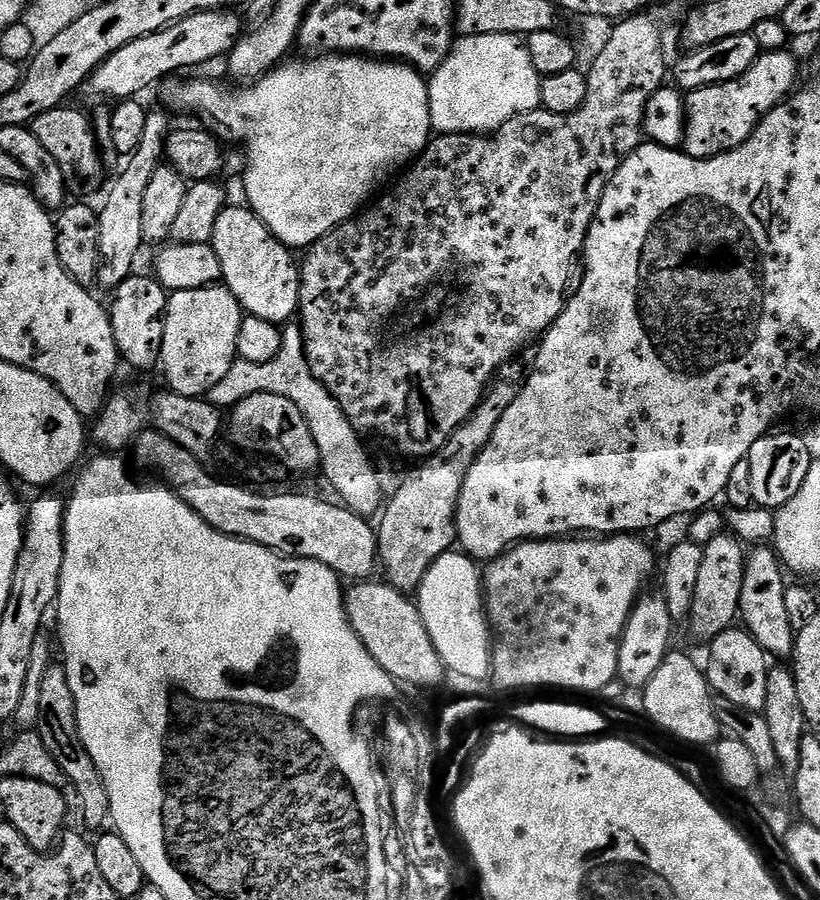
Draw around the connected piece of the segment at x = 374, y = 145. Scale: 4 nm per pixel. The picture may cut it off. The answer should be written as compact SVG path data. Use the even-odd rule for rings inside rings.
M329 54L326 56L318 56L315 58L302 58L304 60L296 62L294 64L288 64L289 62L281 63L279 66L272 69L271 72L267 72L266 75L261 76L259 80L249 83L247 86L236 86L236 89L231 92L228 88L223 88L220 84L215 84L212 80L180 80L184 78L176 78L171 81L172 85L164 92L164 100L173 108L176 112L193 112L197 116L199 123L203 125L207 131L211 132L217 140L221 142L227 142L229 140L232 144L241 144L244 147L244 156L248 159L248 165L244 168L244 196L246 199L247 207L251 208L257 218L267 226L274 233L275 236L282 241L290 250L307 250L314 242L318 242L318 238L322 238L330 230L334 230L342 222L353 219L373 199L372 191L387 178L391 172L399 173L405 166L411 165L415 161L416 157L428 147L430 143L430 137L433 135L432 123L430 122L430 102L428 101L428 80L425 79L421 73L417 72L415 68L403 63L393 62L383 58L369 58L363 54Z

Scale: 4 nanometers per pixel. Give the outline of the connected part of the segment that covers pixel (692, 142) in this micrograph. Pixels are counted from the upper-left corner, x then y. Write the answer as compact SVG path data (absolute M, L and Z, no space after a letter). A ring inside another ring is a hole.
M788 50L761 52L754 66L750 66L750 70L738 79L687 93L683 151L695 160L709 160L712 156L742 146L764 115L788 99L797 87L796 75L800 68L790 53Z

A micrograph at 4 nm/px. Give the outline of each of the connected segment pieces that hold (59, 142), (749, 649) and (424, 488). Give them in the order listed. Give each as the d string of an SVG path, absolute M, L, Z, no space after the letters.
M61 106L46 110L46 114L38 114L30 125L32 133L46 146L46 154L58 162L64 175L64 187L73 197L88 198L91 192L105 187L105 167L100 159L100 148L96 145L96 134L92 131L92 121L87 115L83 116L76 108Z
M733 626L727 628L722 634L718 634L712 641L708 652L708 668L706 664L706 675L708 678L708 686L712 689L716 696L726 698L730 702L734 702L734 706L742 706L751 712L763 713L766 706L766 678L770 667L770 657L768 653L762 650L762 646L758 646L758 642L754 642L754 638L745 632L743 627Z
M493 383L480 404L469 414L466 422L454 430L454 434L444 443L444 447L431 457L421 468L416 468L400 484L396 493L387 497L379 513L380 526L375 529L378 564L383 570L383 579L392 587L405 594L419 589L426 570L442 553L449 551L457 543L456 539L456 503L464 475L468 472L478 454L494 434L494 426L502 414L514 402L517 385Z

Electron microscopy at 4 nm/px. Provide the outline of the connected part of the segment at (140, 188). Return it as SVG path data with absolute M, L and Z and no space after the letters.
M149 111L146 118L146 130L142 134L142 143L132 156L127 157L124 169L116 181L109 183L106 188L108 201L104 208L99 209L100 225L98 238L100 239L100 269L96 275L99 287L114 290L128 277L133 275L136 259L140 256L140 247L145 247L146 241L142 234L142 201L146 194L146 186L154 175L154 170L162 166L164 160L164 141L170 131L168 120L160 112Z

